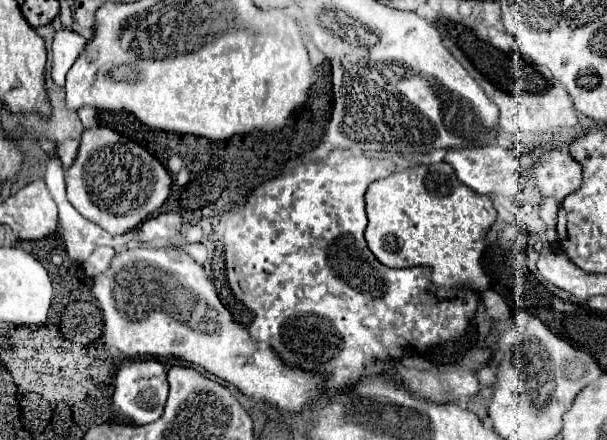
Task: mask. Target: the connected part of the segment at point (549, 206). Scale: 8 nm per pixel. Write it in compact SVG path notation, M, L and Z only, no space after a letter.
M543 198L541 200L541 204L539 204L539 218L543 220L546 227L556 227L557 210L559 210L559 204L557 204L555 198Z

